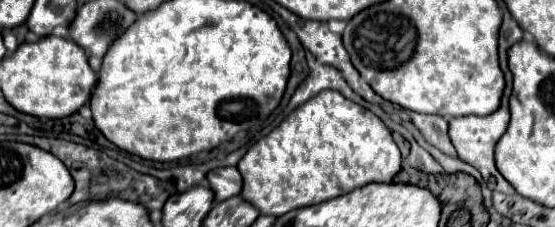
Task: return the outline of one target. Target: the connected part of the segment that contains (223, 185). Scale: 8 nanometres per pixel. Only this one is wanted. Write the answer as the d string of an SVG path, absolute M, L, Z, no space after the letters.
M235 166L215 168L207 174L207 180L215 192L215 204L219 204L231 196L237 196L243 188L243 178Z

